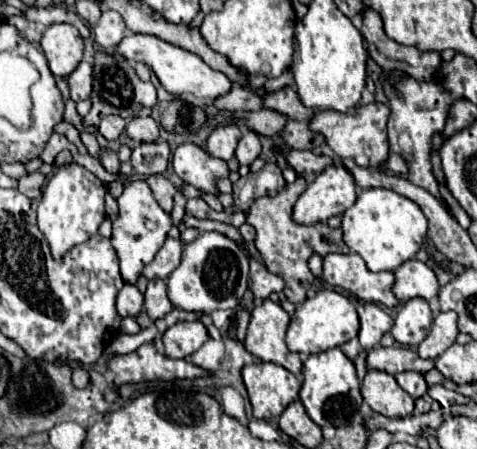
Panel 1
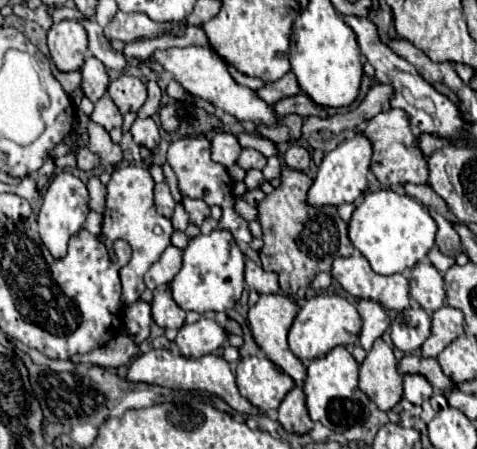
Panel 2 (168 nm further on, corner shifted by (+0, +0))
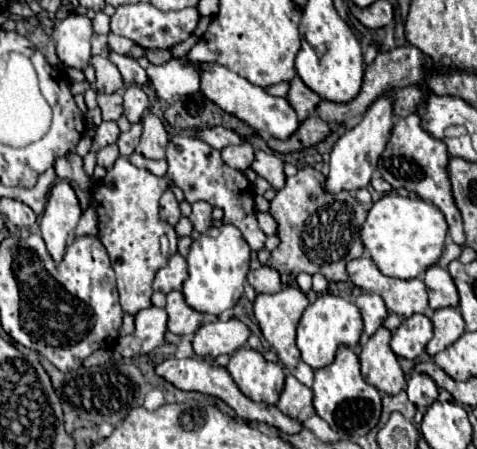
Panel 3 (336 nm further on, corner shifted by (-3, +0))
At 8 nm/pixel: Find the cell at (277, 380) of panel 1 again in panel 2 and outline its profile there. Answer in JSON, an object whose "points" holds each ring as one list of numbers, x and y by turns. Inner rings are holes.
{"points":[[240,358,234,374,240,394,262,412,276,410,282,398,294,388,294,380,268,358]]}

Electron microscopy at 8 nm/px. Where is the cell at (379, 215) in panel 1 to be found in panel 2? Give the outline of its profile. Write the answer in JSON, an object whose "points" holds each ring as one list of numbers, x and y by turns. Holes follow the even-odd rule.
{"points":[[378,190,364,194,364,200,352,214,348,234,354,248,364,254,372,270,388,276,414,268,414,264,430,252,436,240,436,222,418,200,392,190]]}

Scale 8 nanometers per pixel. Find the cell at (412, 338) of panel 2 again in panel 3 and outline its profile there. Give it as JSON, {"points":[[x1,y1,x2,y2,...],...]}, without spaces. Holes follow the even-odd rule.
{"points":[[413,314,413,316,405,318,399,324,399,328,393,332,391,350,397,356,415,360,417,356,423,354,431,336,433,336,431,320,425,314]]}

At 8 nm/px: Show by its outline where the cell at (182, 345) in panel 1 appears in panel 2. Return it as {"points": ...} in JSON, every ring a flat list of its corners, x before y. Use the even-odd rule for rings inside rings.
{"points":[[202,316,194,324,186,324,180,328,176,336,176,346,182,356,200,358,204,354,212,354,220,350,228,340,228,332,212,318]]}

